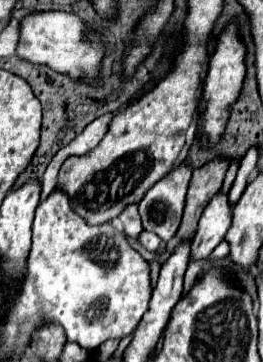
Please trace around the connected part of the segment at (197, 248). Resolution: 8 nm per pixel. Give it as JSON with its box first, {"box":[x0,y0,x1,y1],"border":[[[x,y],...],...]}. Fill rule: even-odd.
{"box":[189,191,232,262],"border":[[[218,191],[214,199],[206,205],[199,219],[197,231],[192,240],[189,262],[206,259],[220,243],[220,235],[224,237],[228,233],[230,221],[232,221],[232,205],[228,201],[228,193]]]}

